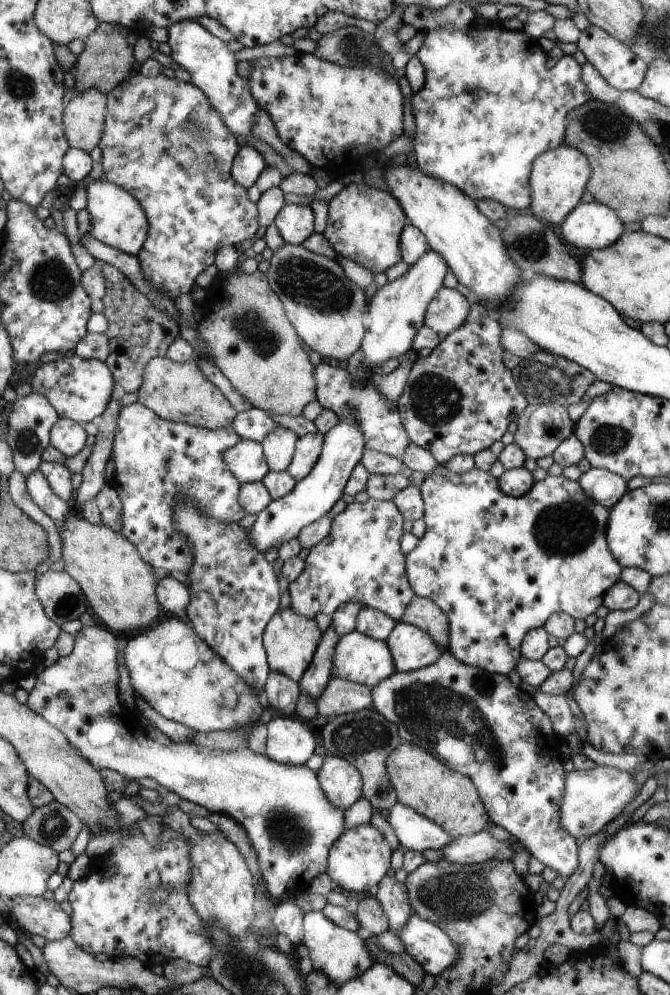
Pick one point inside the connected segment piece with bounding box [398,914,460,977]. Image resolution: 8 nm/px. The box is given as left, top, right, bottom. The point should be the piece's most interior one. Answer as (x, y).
(430, 946)

